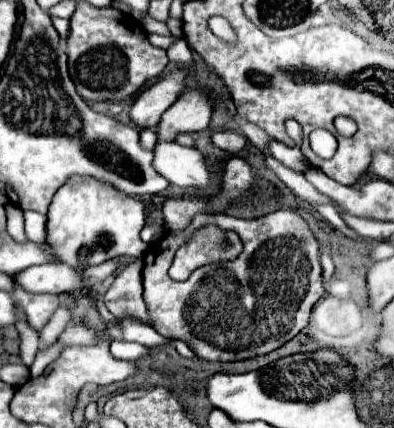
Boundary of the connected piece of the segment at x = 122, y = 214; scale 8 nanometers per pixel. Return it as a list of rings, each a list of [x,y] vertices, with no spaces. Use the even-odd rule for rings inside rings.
[[[70,176],[70,180],[54,194],[48,210],[48,248],[60,262],[66,262],[76,270],[124,254],[142,256],[148,248],[148,244],[140,240],[144,208],[146,204],[140,196],[126,196],[102,180],[92,180],[92,176]]]

